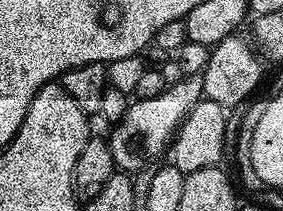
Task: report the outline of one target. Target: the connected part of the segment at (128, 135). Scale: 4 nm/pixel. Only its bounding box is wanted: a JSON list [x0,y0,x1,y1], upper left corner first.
[108,74,203,173]

